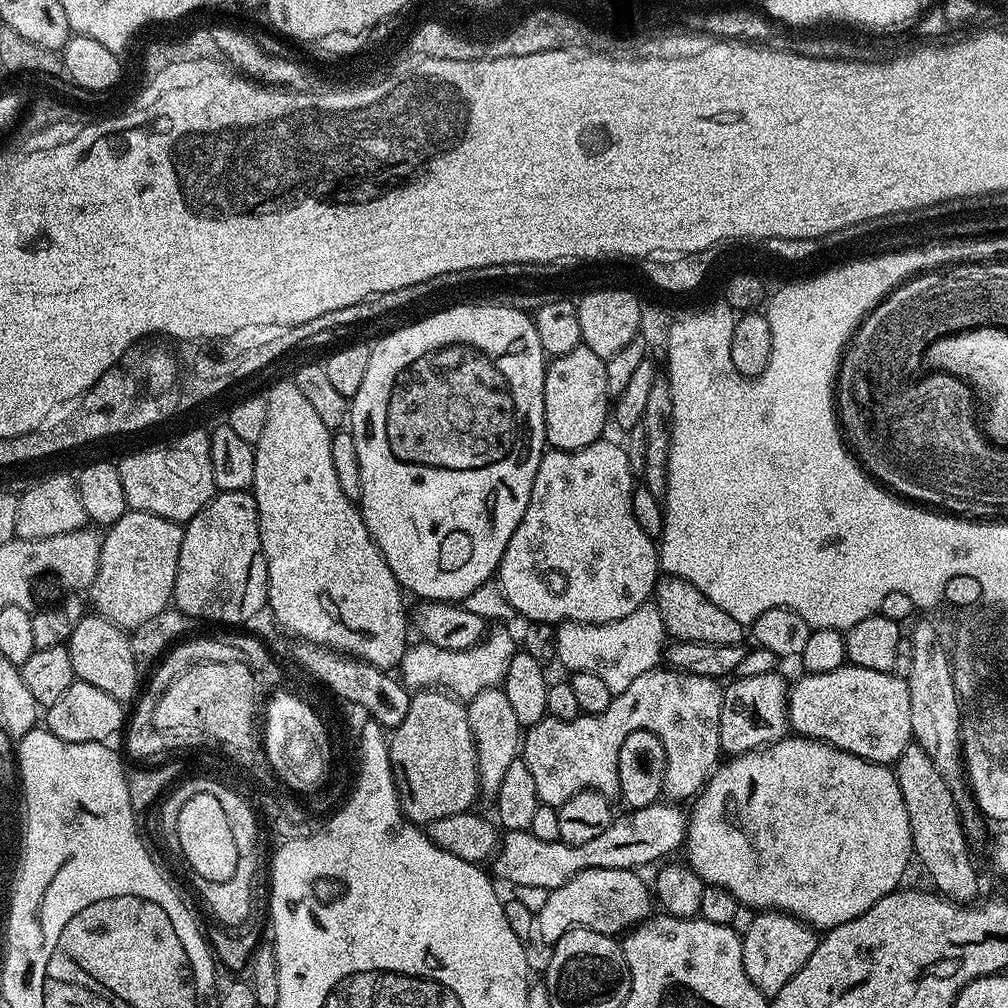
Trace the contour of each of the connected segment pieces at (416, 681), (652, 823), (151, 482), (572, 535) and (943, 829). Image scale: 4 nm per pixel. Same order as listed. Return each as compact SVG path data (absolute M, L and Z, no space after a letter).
M493 627L470 650L442 650L442 646L433 644L409 643L398 665L399 679L409 690L443 690L464 702L482 694L482 690L501 687L510 658L514 658L518 650L517 637L515 640L504 628L507 627Z
M657 802L650 806L641 808L628 808L624 813L613 815L610 826L598 834L598 838L590 838L590 842L581 844L566 844L563 840L554 842L542 842L542 838L534 838L534 834L527 832L504 832L500 841L500 847L495 856L490 861L490 872L497 881L509 880L512 886L542 886L549 890L562 886L574 878L582 870L618 870L619 868L631 868L641 870L647 864L655 865L663 861L676 847L685 843L688 835L689 817L686 815L679 803L676 802Z
M188 432L168 449L148 448L119 461L122 490L126 490L129 509L161 515L162 518L187 522L212 501L218 489L210 462L210 436L205 432Z
M601 438L590 442L590 446L582 446L582 450L567 452L553 448L545 451L543 458L538 462L538 474L534 474L534 486L530 490L530 502L526 506L526 514L522 514L522 522L518 522L518 530L514 530L514 534L502 554L498 569L500 589L506 594L506 600L510 602L513 613L517 617L525 616L525 621L553 626L566 620L583 624L605 624L614 622L618 618L626 618L626 614L634 614L634 610L638 610L638 606L647 604L653 599L656 582L661 575L658 544L653 537L644 533L642 526L638 526L632 513L634 475L628 465L625 449L619 443L616 445L614 441L608 439Z
M910 743L896 759L894 771L898 786L902 790L902 802L906 802L906 814L910 814L910 834L915 859L920 860L926 875L932 879L931 887L939 895L953 900L956 904L970 904L980 892L980 876L968 849L969 833L964 827L960 808L954 802L950 786L938 774L930 754L918 743Z

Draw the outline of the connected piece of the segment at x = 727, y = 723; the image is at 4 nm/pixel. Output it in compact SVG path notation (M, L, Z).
M779 671L770 674L753 674L750 678L736 676L732 685L724 688L722 698L722 718L720 719L720 751L729 757L740 756L743 752L756 752L759 748L767 748L789 735L788 694L789 681L780 677Z

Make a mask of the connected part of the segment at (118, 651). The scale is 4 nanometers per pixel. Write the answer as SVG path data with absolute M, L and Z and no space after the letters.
M86 614L80 619L78 626L74 626L74 634L70 634L66 647L77 680L90 682L90 686L106 690L106 694L121 702L137 699L136 683L139 680L141 683L142 676L134 666L134 650L129 633L125 629L119 628L99 614Z

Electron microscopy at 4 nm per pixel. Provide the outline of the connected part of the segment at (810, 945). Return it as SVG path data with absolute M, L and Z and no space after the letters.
M760 910L755 913L753 926L742 936L742 966L746 970L746 978L758 986L758 990L766 997L774 997L798 970L814 954L818 939L817 929L806 924L797 916L789 916L787 912Z

